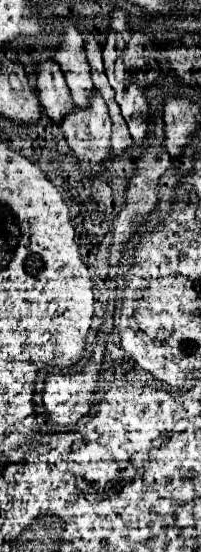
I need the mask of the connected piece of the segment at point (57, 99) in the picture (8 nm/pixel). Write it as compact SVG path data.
M40 61L36 63L36 87L38 87L38 99L48 117L56 123L62 121L66 113L74 109L70 89L64 81L64 75L60 73L60 67L54 61Z

